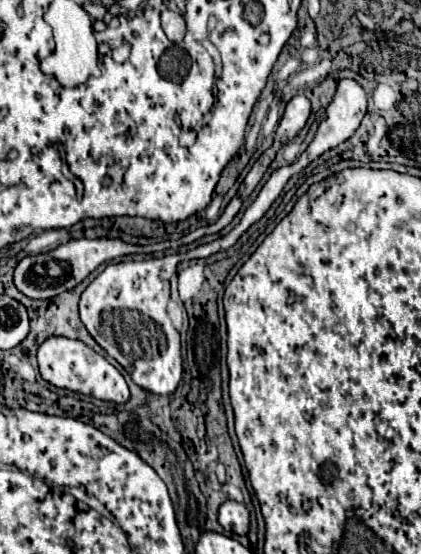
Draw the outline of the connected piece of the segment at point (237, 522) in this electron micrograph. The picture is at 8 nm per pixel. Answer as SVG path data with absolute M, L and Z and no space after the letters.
M226 500L218 510L218 522L224 530L246 534L250 528L250 514L242 502Z

